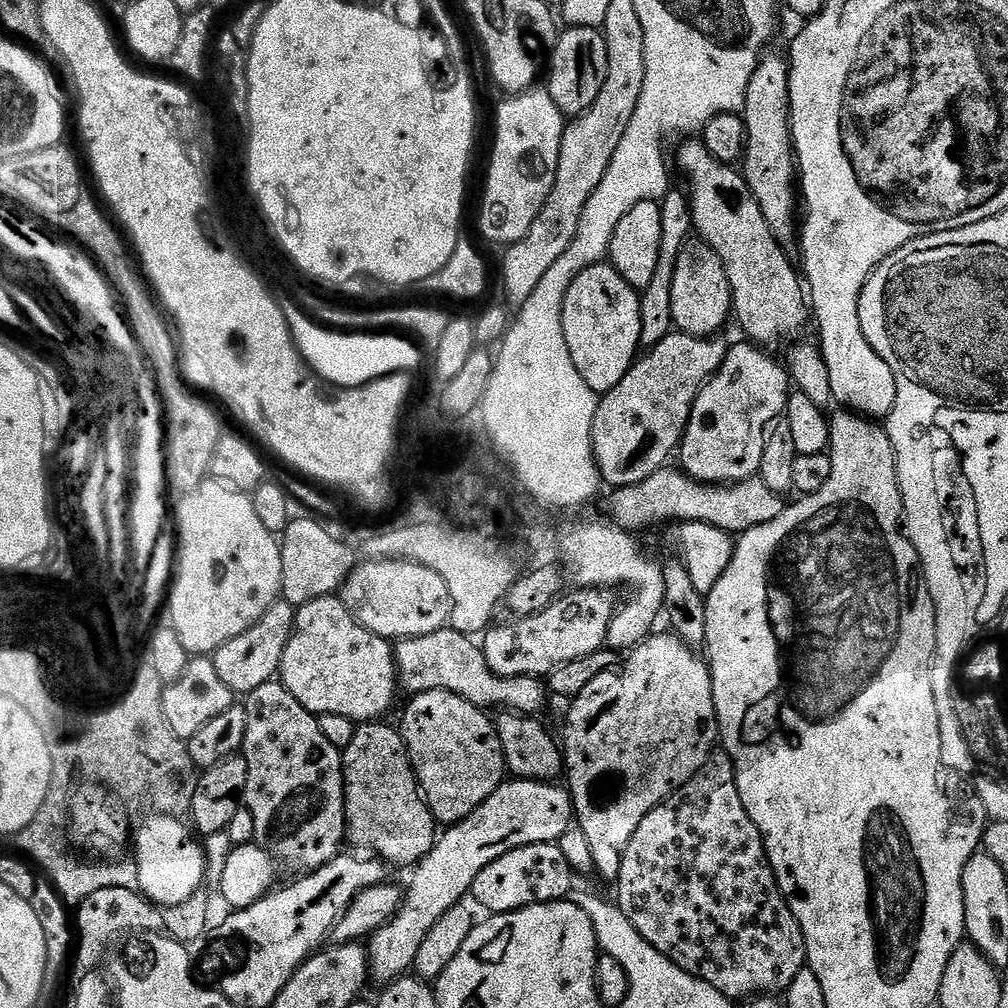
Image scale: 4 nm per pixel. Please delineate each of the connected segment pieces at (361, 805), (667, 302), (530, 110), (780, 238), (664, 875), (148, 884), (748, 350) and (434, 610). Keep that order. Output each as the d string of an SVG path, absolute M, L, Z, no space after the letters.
M361 723L354 742L343 749L346 836L350 844L374 850L389 865L413 867L436 843L438 825L416 781L403 735L384 723Z
M669 190L664 195L664 199L659 201L659 206L662 214L662 250L658 250L658 267L654 269L654 278L650 286L646 286L640 292L640 313L642 314L640 347L644 350L658 346L658 342L662 342L662 338L666 338L674 330L672 322L674 318L674 306L672 305L674 266L678 266L678 254L682 254L684 245L689 243L694 232L692 201L687 191Z
M533 86L527 92L512 94L496 112L496 145L492 165L484 184L484 205L480 208L480 232L488 240L507 246L526 238L534 218L546 206L558 170L566 117L547 87Z
M765 51L761 56L754 74L750 74L750 86L746 86L746 102L742 109L746 126L742 175L744 181L750 186L750 194L754 194L758 206L762 206L762 218L766 218L766 226L770 226L770 234L774 234L774 238L783 248L792 250L798 244L798 169L796 149L792 147L789 61L785 57L783 60L778 53L772 51Z
M723 750L713 751L712 755L708 757L708 761L684 785L673 792L657 808L650 810L650 814L646 814L646 818L642 818L642 826L638 826L634 838L630 838L630 844L623 856L618 887L620 887L618 903L622 914L626 914L626 918L630 918L630 922L634 922L638 934L642 934L642 938L646 938L646 942L650 942L650 946L654 946L654 950L658 950L663 956L670 958L670 962L674 962L692 976L697 976L699 980L710 982L710 986L714 986L714 990L722 990L722 994L726 994L726 998L730 998L733 1002L740 1002L740 1000L744 1002L749 998L759 997L761 994L787 993L794 978L806 967L804 935L776 884L776 875L772 873L772 867L768 865L764 839L758 826L754 826L750 814L746 814L746 806L742 806L732 759Z
M152 815L141 823L143 825L134 836L137 887L148 900L162 908L184 904L203 887L206 878L204 849L194 840L191 829L182 823L177 817Z
M743 342L744 344L732 344L729 347L726 358L722 362L722 366L710 379L706 382L706 386L698 394L698 398L692 407L692 413L688 419L688 429L685 430L678 449L678 464L681 469L692 479L700 481L701 484L739 484L741 480L753 479L759 473L762 466L762 454L766 450L766 442L770 435L770 429L785 415L788 407L788 398L790 395L790 377L786 371L785 365L780 364L776 360L771 360L767 356L769 353L763 347L757 346L751 342Z
M375 558L369 564L357 563L349 571L342 589L342 599L350 614L366 630L378 634L383 640L399 642L413 640L426 634L434 634L445 627L452 618L452 599L448 584L442 582L439 574L434 574L424 564L407 558Z

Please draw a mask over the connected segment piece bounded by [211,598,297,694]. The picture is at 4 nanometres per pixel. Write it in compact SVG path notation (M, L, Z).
M280 598L271 604L266 614L250 630L238 634L238 638L230 638L222 647L216 649L211 657L222 682L230 686L230 690L237 694L247 694L258 690L266 682L277 679L282 662L282 654L286 654L286 646L292 637L296 625L297 605L289 600Z

